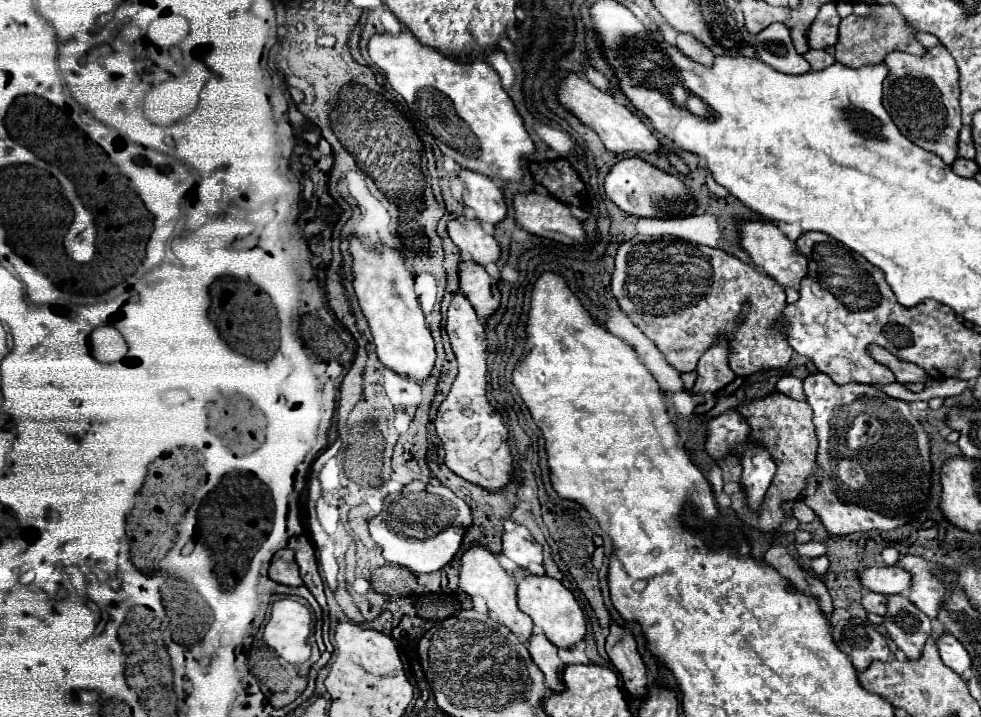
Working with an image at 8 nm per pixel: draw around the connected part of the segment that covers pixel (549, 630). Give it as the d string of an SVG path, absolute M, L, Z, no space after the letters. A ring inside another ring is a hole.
M525 576L519 584L517 584L517 596L519 596L519 606L525 614L531 616L533 624L537 628L543 630L543 634L561 648L569 648L575 642L583 640L585 636L585 618L583 612L577 604L577 600L573 598L573 594L555 578L549 576Z

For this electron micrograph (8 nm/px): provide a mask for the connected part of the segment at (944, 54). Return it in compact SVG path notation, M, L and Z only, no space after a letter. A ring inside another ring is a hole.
M943 46L929 48L925 56L911 56L895 50L883 58L883 64L889 68L883 82L883 106L895 126L905 134L905 138L923 150L937 154L945 164L951 164L957 158L955 142L961 130L959 72L951 54Z

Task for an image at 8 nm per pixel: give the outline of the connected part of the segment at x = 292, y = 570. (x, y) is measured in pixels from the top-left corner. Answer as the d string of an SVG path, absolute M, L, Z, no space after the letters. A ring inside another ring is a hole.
M283 548L273 556L269 578L285 586L303 586L303 580L299 576L299 566L295 564L295 554L291 554L291 550Z

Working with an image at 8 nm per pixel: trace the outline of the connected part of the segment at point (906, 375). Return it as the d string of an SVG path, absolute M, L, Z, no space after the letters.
M871 344L871 346L867 348L867 352L869 352L871 358L875 358L875 360L881 362L883 366L887 366L887 368L895 374L895 380L897 380L899 384L917 384L917 382L925 384L925 382L929 380L927 372L925 372L923 368L895 358L893 354L889 354L889 352L887 352L885 348L881 348L881 346Z

